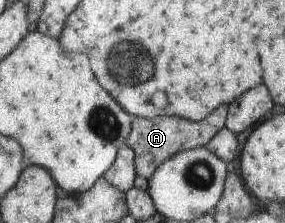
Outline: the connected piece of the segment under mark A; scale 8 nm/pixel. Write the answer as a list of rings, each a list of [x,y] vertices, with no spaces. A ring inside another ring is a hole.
[[[219,105],[200,121],[193,122],[176,116],[156,116],[151,118],[133,116],[132,131],[129,133],[125,146],[130,146],[136,154],[137,175],[148,179],[161,167],[163,161],[176,155],[182,150],[189,150],[205,146],[220,132],[226,121],[228,105]]]

